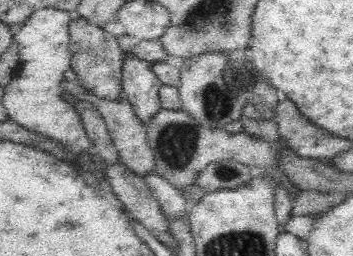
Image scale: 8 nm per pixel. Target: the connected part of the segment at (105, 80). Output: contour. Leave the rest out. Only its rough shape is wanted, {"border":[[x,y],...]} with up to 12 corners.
{"border":[[78,16],[70,68],[101,99],[123,98],[127,53],[117,37]]}

